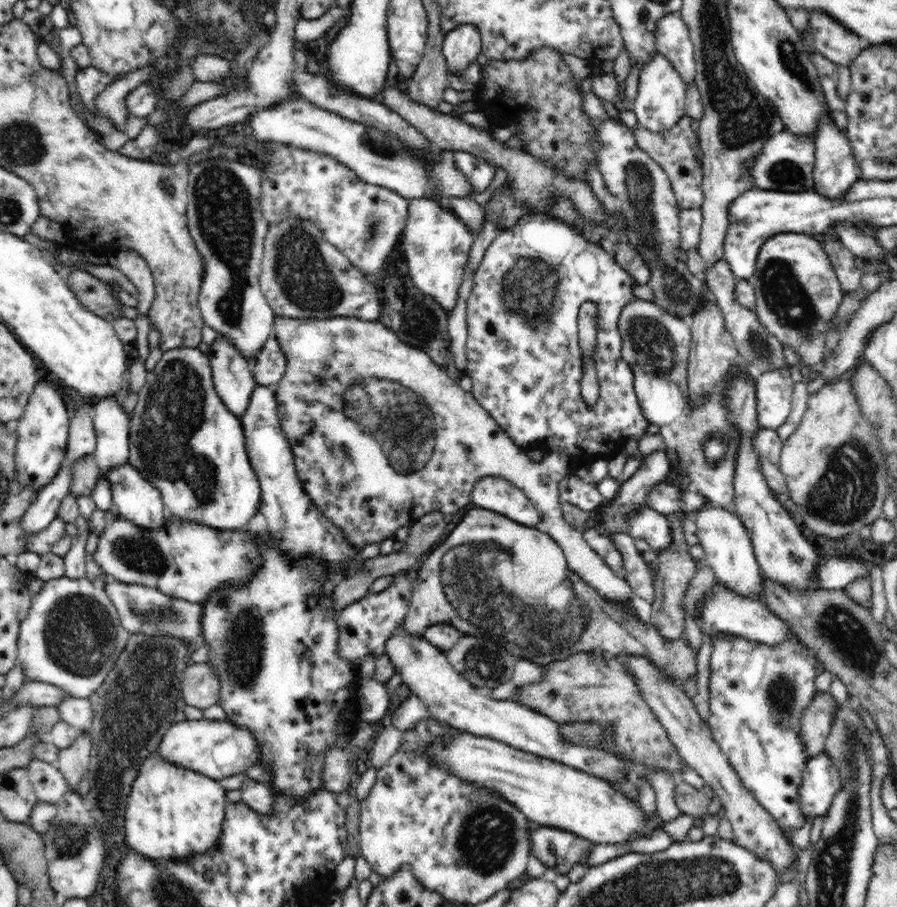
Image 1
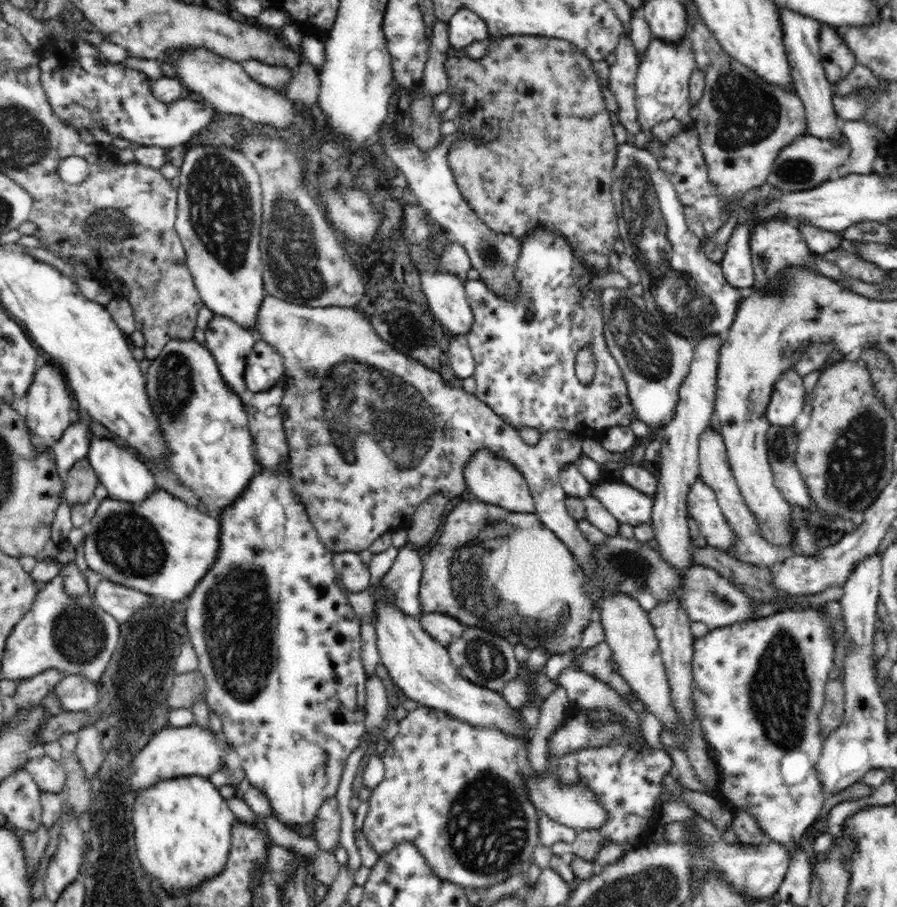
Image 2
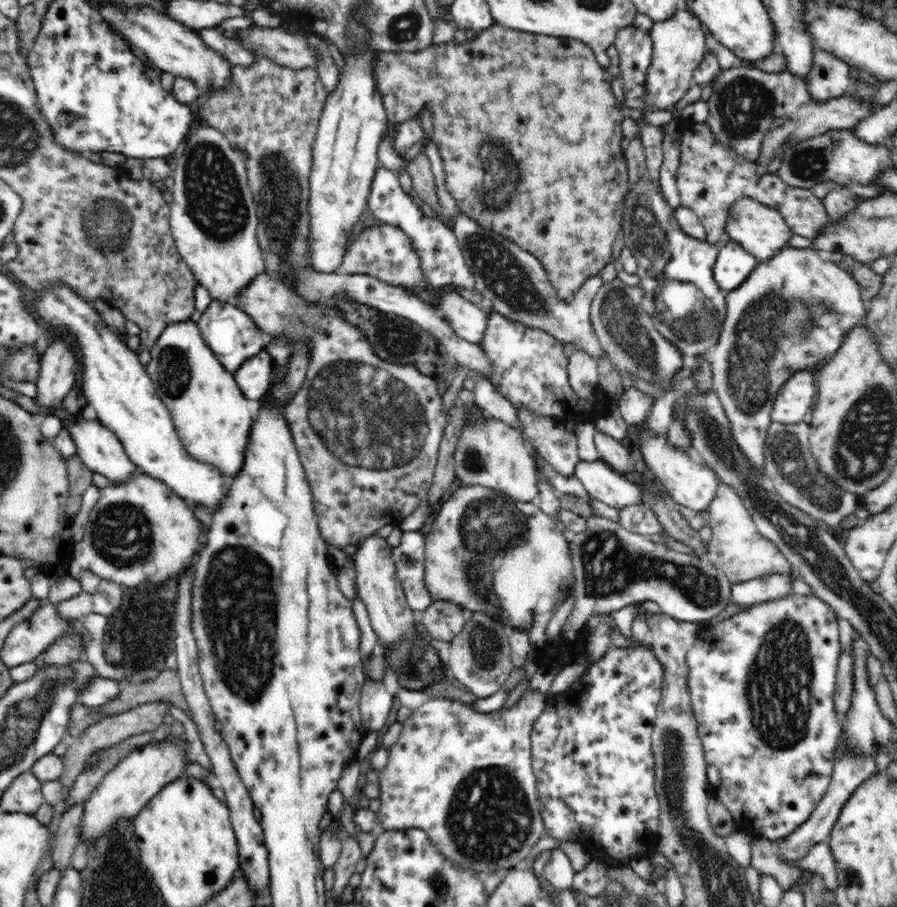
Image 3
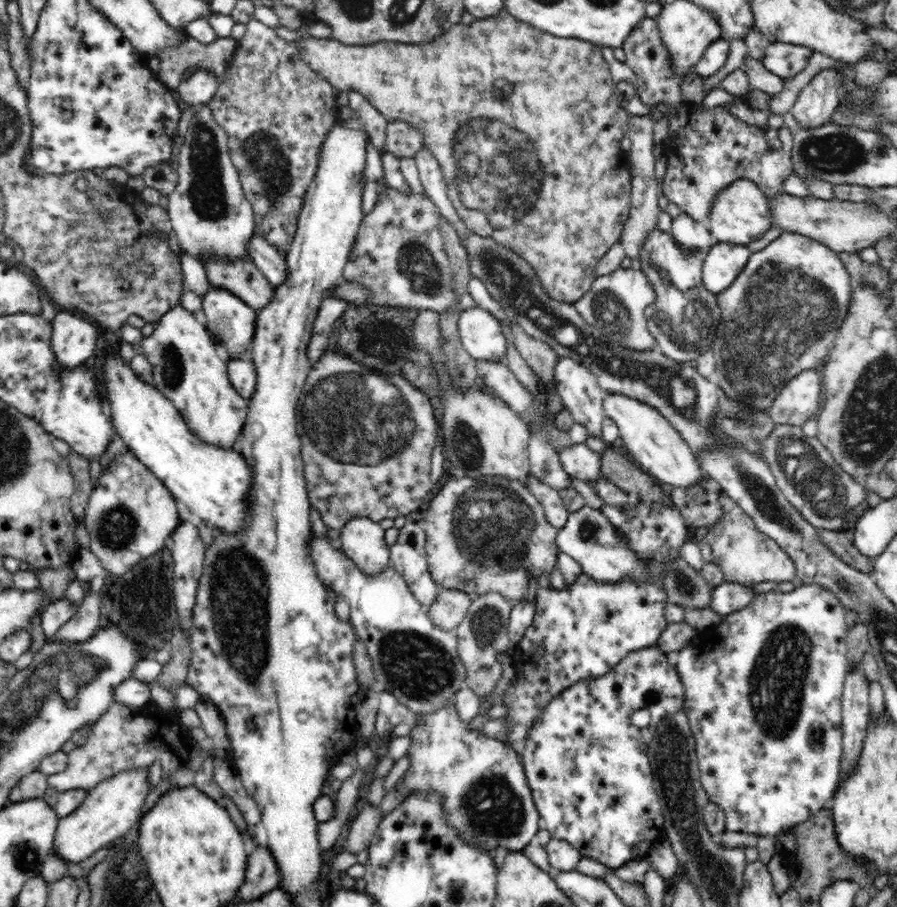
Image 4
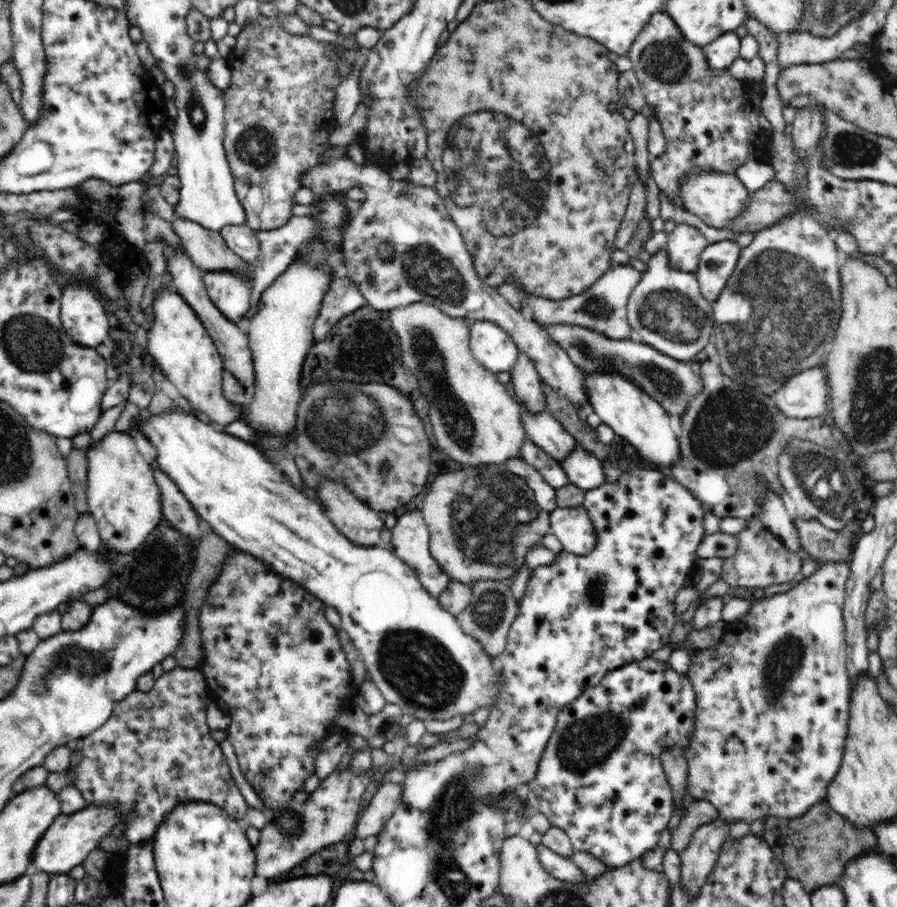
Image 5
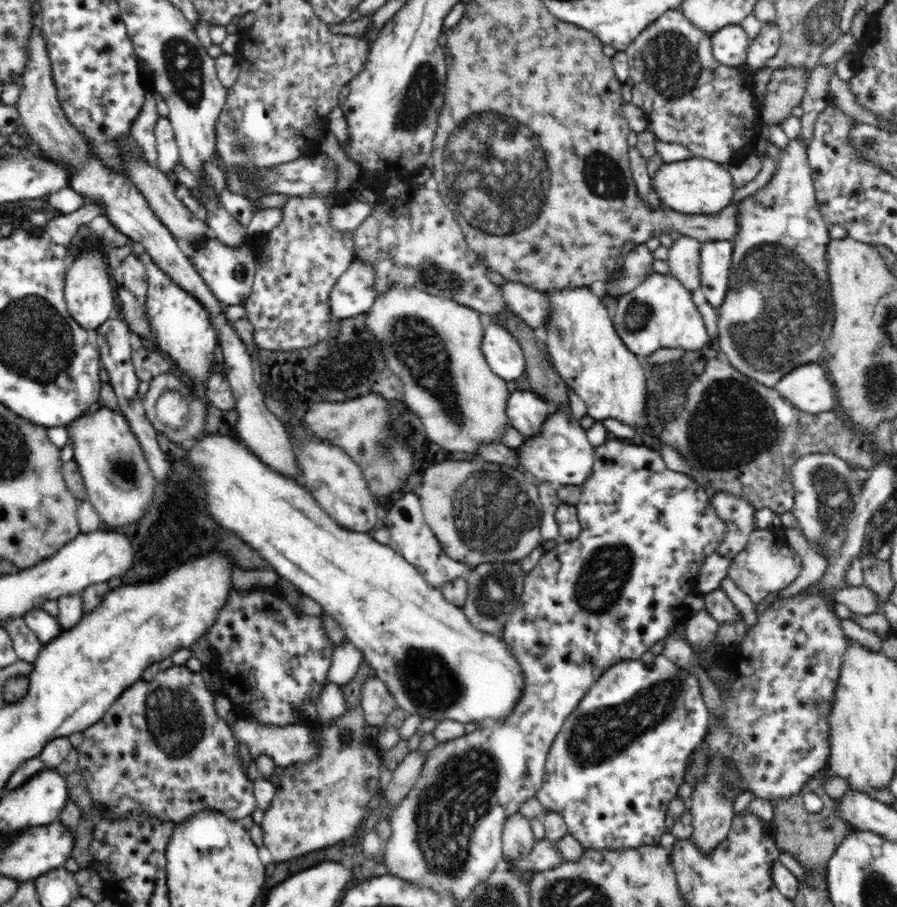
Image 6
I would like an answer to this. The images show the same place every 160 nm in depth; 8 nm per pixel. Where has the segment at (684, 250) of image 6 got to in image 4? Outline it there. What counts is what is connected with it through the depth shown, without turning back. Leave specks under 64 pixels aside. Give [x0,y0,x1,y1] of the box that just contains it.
[671,213,719,252]

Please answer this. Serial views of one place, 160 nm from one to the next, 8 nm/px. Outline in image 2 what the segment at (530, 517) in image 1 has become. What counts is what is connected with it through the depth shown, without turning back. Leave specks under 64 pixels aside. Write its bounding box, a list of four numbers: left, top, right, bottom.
[464,449,535,513]

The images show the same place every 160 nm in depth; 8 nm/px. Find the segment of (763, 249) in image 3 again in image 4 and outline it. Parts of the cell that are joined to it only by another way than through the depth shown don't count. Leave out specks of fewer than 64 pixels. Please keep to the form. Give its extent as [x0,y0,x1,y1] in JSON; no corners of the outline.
[707,178,773,246]

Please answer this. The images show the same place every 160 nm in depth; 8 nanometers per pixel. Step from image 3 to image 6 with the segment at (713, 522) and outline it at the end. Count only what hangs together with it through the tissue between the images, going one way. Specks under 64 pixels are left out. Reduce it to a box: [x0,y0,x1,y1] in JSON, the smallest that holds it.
[727,530,801,605]

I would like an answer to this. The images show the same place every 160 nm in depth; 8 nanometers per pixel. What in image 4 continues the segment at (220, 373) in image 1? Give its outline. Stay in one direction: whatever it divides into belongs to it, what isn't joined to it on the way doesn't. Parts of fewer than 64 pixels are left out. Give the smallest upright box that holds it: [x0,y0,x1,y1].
[202,286,257,360]

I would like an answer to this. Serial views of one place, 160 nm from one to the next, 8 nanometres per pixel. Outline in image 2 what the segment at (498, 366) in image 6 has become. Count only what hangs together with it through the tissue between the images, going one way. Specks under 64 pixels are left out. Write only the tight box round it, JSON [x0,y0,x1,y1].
[419,271,474,335]

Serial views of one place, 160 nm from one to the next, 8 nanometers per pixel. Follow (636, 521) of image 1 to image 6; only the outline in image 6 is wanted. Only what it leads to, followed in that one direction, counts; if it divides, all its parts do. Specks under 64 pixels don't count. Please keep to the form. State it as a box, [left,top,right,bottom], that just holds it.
[506,390,552,436]

